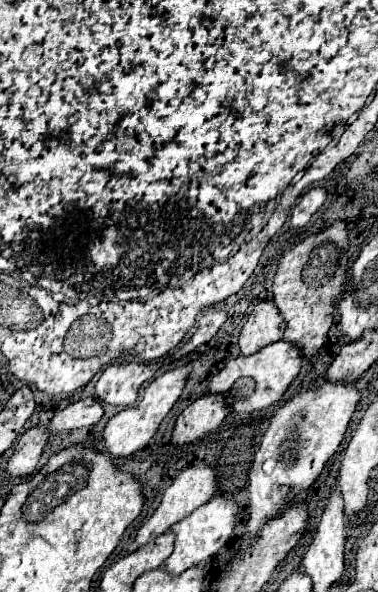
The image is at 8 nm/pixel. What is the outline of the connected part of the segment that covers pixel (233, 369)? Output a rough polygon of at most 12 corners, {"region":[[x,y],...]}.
{"region":[[279,340],[239,356],[211,376],[209,392],[253,378],[236,402],[249,414],[281,400],[301,368],[301,348]]}

